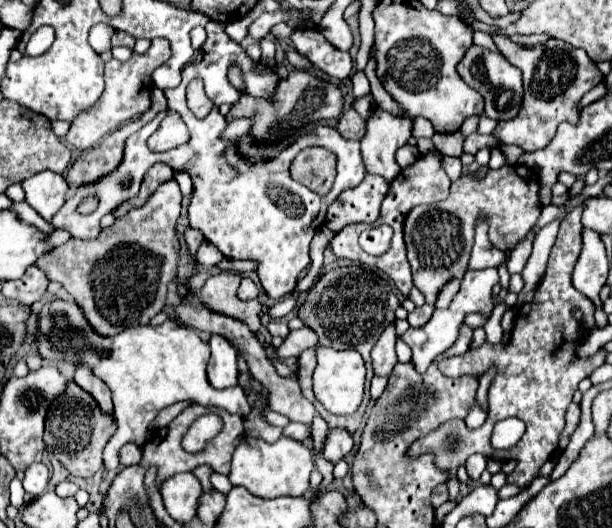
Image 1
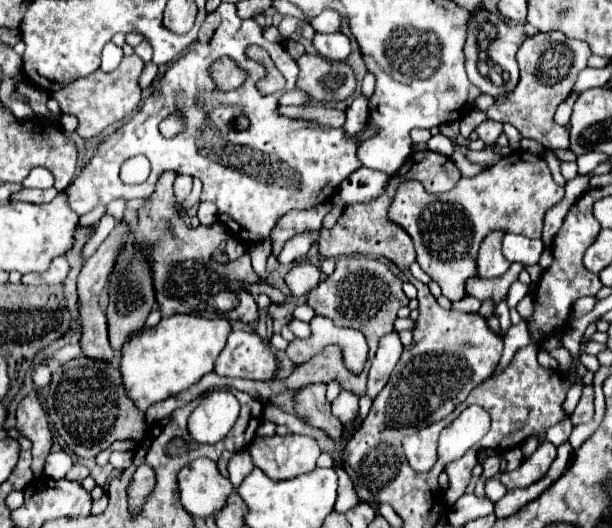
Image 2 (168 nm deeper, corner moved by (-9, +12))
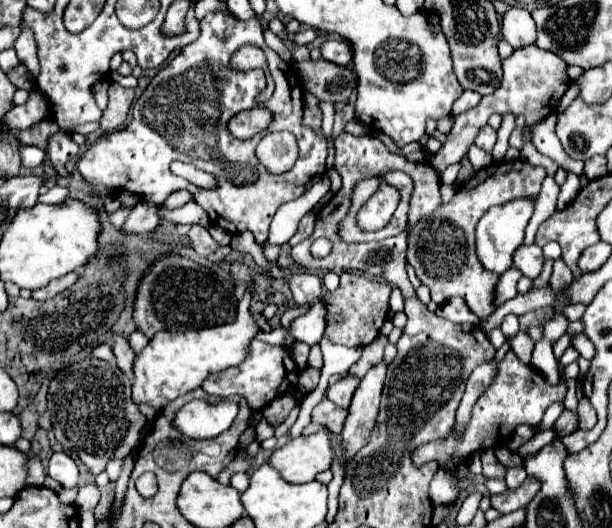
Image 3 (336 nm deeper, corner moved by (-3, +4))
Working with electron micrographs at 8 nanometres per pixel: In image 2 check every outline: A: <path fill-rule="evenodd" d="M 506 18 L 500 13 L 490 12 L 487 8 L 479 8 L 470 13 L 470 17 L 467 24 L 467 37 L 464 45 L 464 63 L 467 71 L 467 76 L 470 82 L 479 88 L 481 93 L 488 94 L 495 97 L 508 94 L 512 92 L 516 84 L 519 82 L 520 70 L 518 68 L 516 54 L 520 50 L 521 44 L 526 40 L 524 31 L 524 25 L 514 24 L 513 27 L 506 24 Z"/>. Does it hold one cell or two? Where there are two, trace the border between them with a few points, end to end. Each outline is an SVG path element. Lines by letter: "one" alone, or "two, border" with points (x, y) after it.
A: one

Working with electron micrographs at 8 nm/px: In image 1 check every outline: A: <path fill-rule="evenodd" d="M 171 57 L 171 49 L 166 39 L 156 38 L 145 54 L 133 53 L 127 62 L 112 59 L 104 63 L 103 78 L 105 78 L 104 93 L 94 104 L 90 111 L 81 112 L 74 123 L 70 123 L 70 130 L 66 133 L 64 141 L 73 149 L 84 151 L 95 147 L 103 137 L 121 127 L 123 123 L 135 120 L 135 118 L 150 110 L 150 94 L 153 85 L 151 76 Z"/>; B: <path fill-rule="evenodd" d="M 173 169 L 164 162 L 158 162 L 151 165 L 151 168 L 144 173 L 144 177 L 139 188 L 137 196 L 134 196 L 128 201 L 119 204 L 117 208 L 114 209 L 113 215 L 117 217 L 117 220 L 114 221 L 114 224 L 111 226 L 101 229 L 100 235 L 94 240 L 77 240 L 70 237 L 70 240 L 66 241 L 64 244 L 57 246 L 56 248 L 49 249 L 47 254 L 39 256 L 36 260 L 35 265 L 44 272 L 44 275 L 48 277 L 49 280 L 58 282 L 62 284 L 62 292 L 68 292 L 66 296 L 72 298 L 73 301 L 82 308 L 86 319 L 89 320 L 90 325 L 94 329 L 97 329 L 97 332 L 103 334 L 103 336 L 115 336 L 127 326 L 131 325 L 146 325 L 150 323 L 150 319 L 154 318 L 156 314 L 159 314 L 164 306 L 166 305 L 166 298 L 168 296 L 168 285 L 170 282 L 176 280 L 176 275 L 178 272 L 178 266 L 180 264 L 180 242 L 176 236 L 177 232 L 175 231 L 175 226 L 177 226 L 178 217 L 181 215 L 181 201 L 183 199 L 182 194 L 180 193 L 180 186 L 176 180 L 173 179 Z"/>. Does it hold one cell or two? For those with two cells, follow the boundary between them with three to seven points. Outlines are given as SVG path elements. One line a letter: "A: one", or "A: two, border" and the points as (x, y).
A: one
B: two, border (172, 179), (164, 181), (141, 204), (132, 207), (122, 216), (117, 217)

